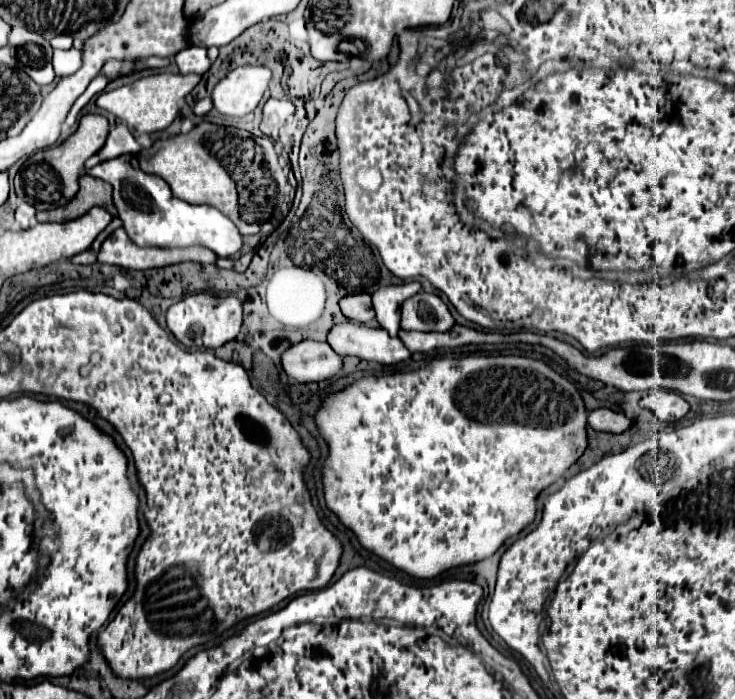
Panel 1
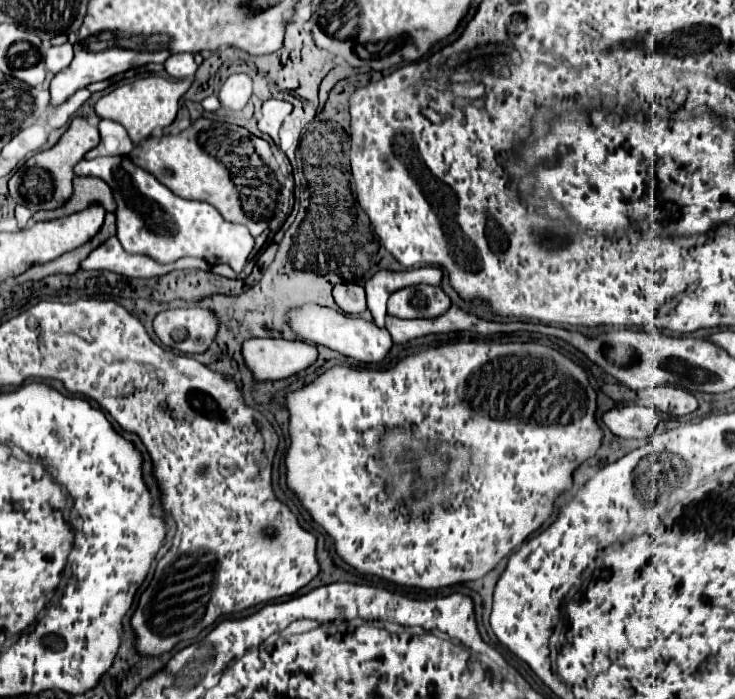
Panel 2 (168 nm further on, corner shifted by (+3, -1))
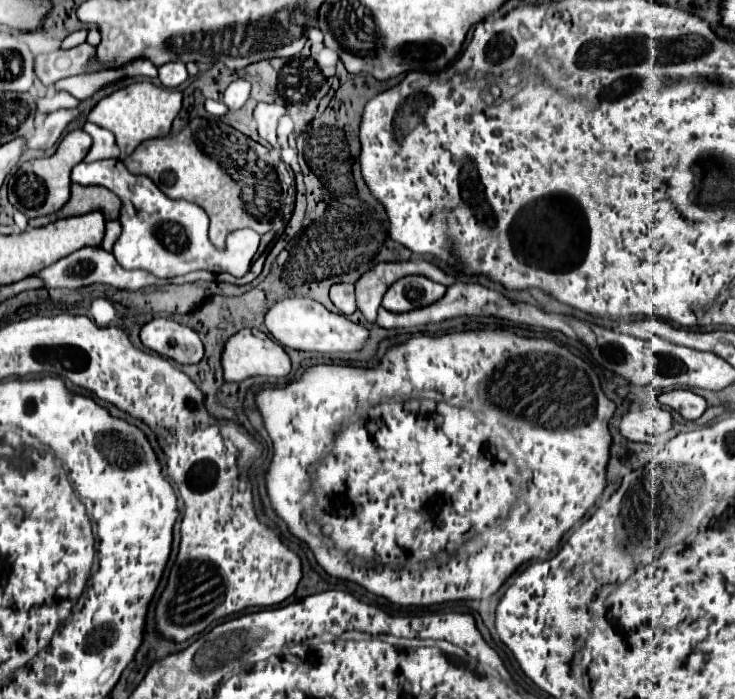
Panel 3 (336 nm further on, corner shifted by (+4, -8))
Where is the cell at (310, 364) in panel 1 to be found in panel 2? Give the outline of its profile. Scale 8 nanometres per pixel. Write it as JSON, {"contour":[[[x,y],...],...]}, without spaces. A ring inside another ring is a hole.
{"contour":[[[251,337],[243,341],[241,353],[245,359],[247,369],[251,371],[255,381],[275,381],[291,377],[303,369],[307,369],[317,359],[317,349],[305,341],[287,341],[287,339],[263,339],[263,337]]]}

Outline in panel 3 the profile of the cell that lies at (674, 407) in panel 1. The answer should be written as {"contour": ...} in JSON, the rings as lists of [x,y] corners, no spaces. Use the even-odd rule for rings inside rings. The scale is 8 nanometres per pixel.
{"contour":[[[668,390],[658,396],[658,402],[670,410],[680,412],[684,420],[698,420],[706,410],[706,400],[690,390]]]}

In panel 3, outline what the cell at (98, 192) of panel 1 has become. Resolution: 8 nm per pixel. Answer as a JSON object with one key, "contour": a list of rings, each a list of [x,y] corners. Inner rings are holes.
{"contour":[[[72,184],[72,196],[70,196],[70,200],[58,212],[30,220],[30,226],[32,228],[40,228],[40,226],[46,226],[46,224],[56,222],[60,218],[88,214],[92,210],[100,210],[106,220],[118,220],[118,216],[120,216],[120,204],[122,204],[120,198],[114,192],[110,192],[108,188]]]}

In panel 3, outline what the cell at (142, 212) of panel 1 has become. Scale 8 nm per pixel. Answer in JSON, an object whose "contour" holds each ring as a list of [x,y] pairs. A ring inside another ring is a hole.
{"contour":[[[100,160],[92,164],[80,162],[72,170],[70,178],[72,182],[82,186],[104,186],[122,200],[122,234],[112,250],[122,268],[148,270],[158,278],[174,278],[180,274],[188,274],[192,270],[208,270],[212,274],[228,272],[232,276],[244,276],[250,270],[252,258],[258,250],[260,234],[256,234],[250,228],[234,230],[226,238],[226,248],[218,250],[216,246],[212,246],[208,238],[210,220],[198,204],[186,200],[170,200],[146,176],[130,174],[122,160]]]}

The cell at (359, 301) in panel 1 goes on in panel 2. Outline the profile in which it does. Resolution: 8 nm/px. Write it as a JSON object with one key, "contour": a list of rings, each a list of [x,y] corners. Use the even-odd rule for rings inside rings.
{"contour":[[[337,283],[333,287],[335,303],[349,315],[359,315],[367,309],[365,305],[365,291],[355,283]]]}

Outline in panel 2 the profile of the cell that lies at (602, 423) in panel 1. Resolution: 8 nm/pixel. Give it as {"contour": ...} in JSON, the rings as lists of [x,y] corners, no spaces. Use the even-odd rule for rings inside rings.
{"contour":[[[627,405],[623,409],[611,409],[603,415],[603,423],[617,435],[627,439],[645,439],[653,435],[661,421],[657,407]]]}

